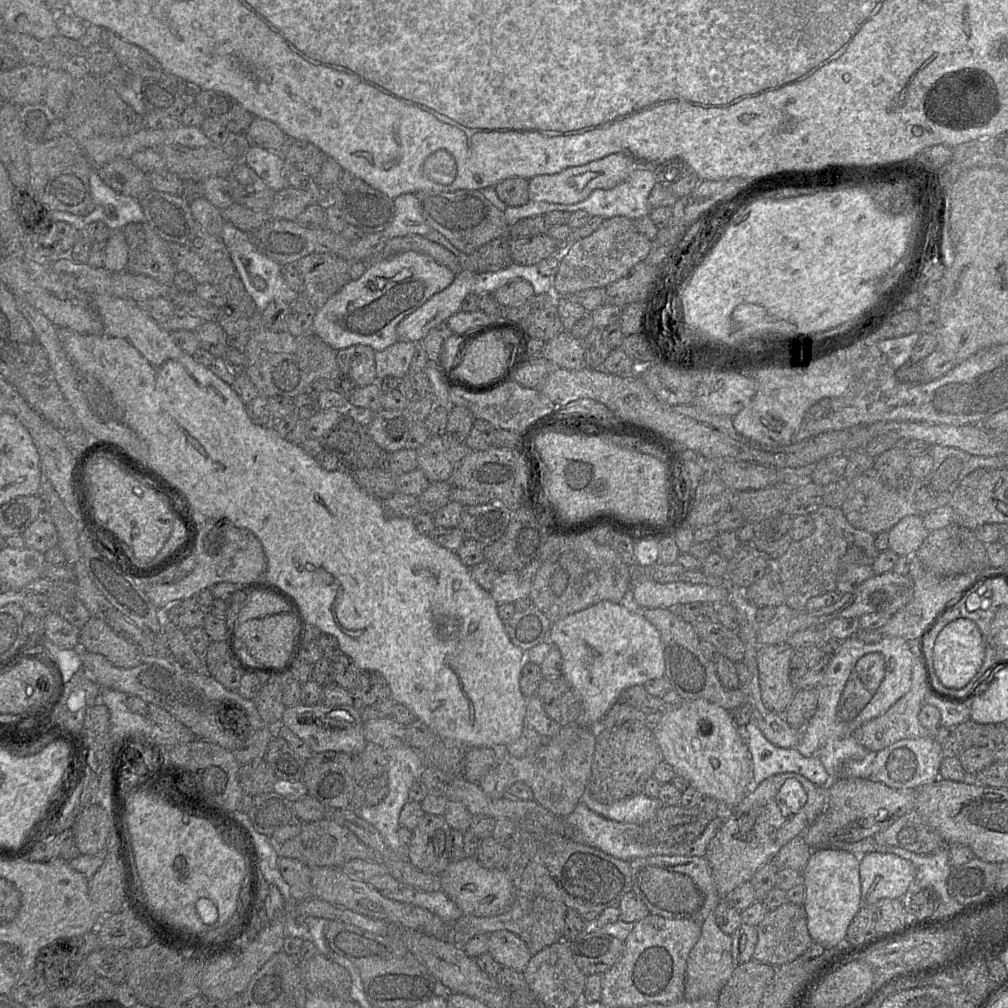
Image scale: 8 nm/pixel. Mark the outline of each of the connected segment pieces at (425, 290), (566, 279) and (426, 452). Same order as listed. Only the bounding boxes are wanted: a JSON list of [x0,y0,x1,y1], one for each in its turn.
[[311,251,456,351],[552,216,653,297],[417,435,469,482]]

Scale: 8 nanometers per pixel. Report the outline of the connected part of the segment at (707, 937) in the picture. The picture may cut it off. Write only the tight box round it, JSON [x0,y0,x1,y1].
[684,913,734,1001]

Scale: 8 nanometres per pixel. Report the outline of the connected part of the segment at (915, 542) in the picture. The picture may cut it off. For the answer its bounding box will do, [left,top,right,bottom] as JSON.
[888,515,928,556]

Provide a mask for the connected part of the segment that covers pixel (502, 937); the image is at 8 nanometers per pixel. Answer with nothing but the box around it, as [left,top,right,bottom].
[487,930,532,972]

